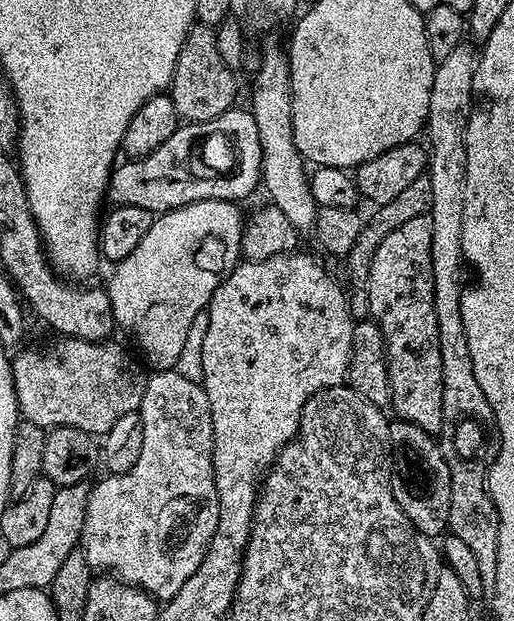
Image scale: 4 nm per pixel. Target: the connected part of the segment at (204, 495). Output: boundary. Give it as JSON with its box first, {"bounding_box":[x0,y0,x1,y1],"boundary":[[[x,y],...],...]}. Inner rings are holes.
{"bounding_box":[80,369,220,601],"boundary":[[[177,369],[159,371],[151,374],[147,381],[147,389],[140,408],[142,424],[144,425],[144,449],[140,457],[136,457],[136,465],[119,475],[107,474],[98,484],[90,487],[88,509],[84,517],[84,529],[80,549],[85,553],[91,568],[98,573],[109,573],[115,579],[121,579],[124,583],[132,583],[142,588],[155,600],[165,601],[176,597],[180,593],[180,585],[200,569],[200,561],[208,553],[208,545],[212,541],[212,533],[216,533],[216,521],[220,517],[220,505],[216,493],[216,481],[214,480],[214,438],[212,437],[212,409],[208,405],[208,397],[201,383],[194,383],[188,377],[184,377]]]}

